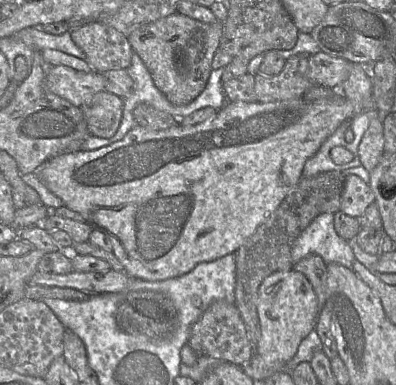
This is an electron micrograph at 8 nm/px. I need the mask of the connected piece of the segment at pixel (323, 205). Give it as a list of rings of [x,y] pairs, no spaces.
[[[327,171],[327,172],[322,172],[319,173],[315,176],[312,177],[301,177],[298,183],[288,192],[288,194],[284,197],[284,199],[281,201],[279,206],[275,209],[275,211],[269,216],[267,220],[265,220],[261,225],[257,227],[255,232],[237,249],[237,251],[234,253],[235,254],[235,261],[236,261],[236,284],[235,284],[235,301],[234,305],[237,307],[237,309],[240,312],[241,318],[244,322],[246,332],[248,335],[248,338],[252,344],[253,347],[253,354],[255,351],[255,347],[260,339],[261,336],[261,329],[260,329],[260,322],[259,322],[259,317],[257,313],[257,299],[258,299],[258,290],[263,282],[263,280],[271,275],[272,273],[276,271],[289,271],[293,267],[293,261],[291,257],[291,248],[294,243],[294,241],[297,239],[297,237],[302,233],[303,230],[305,230],[309,224],[320,214],[323,213],[336,213],[337,211],[340,211],[340,201],[341,201],[341,196],[343,192],[343,187],[344,187],[344,179],[345,177],[342,175],[342,172],[339,171]]]

